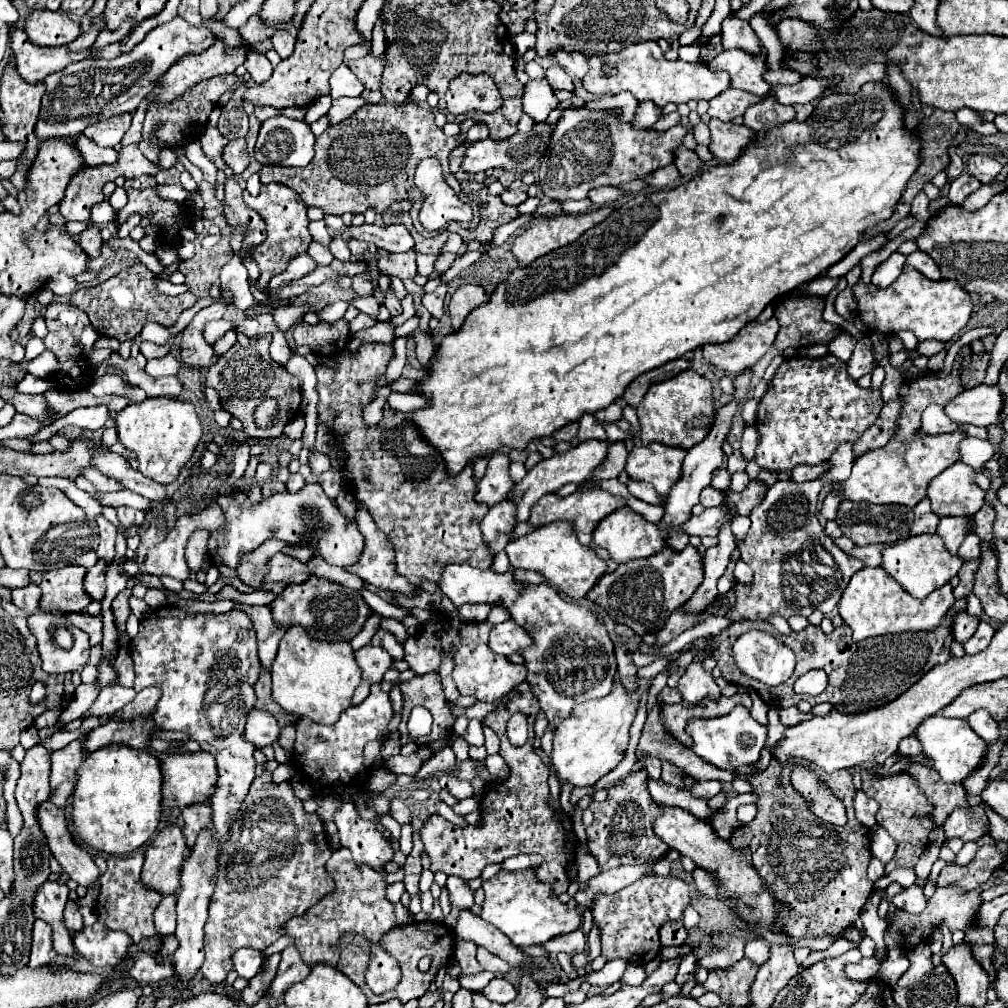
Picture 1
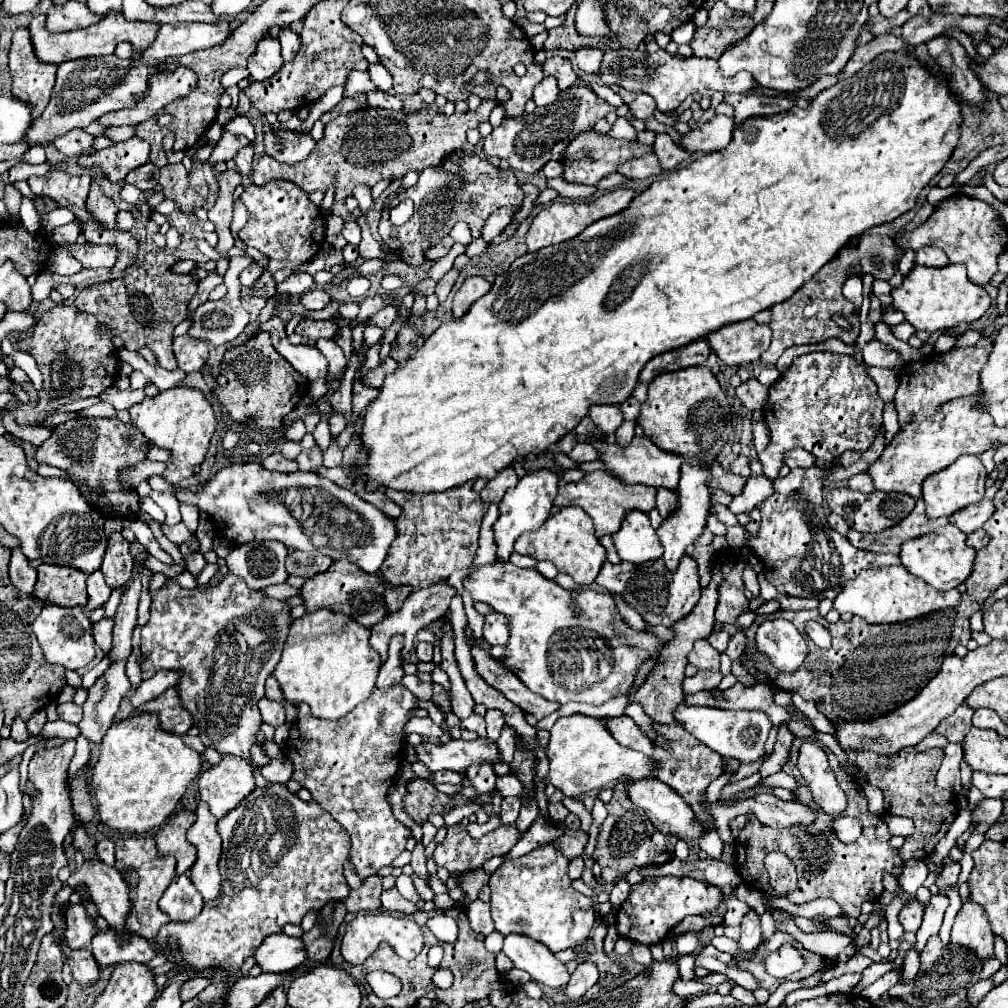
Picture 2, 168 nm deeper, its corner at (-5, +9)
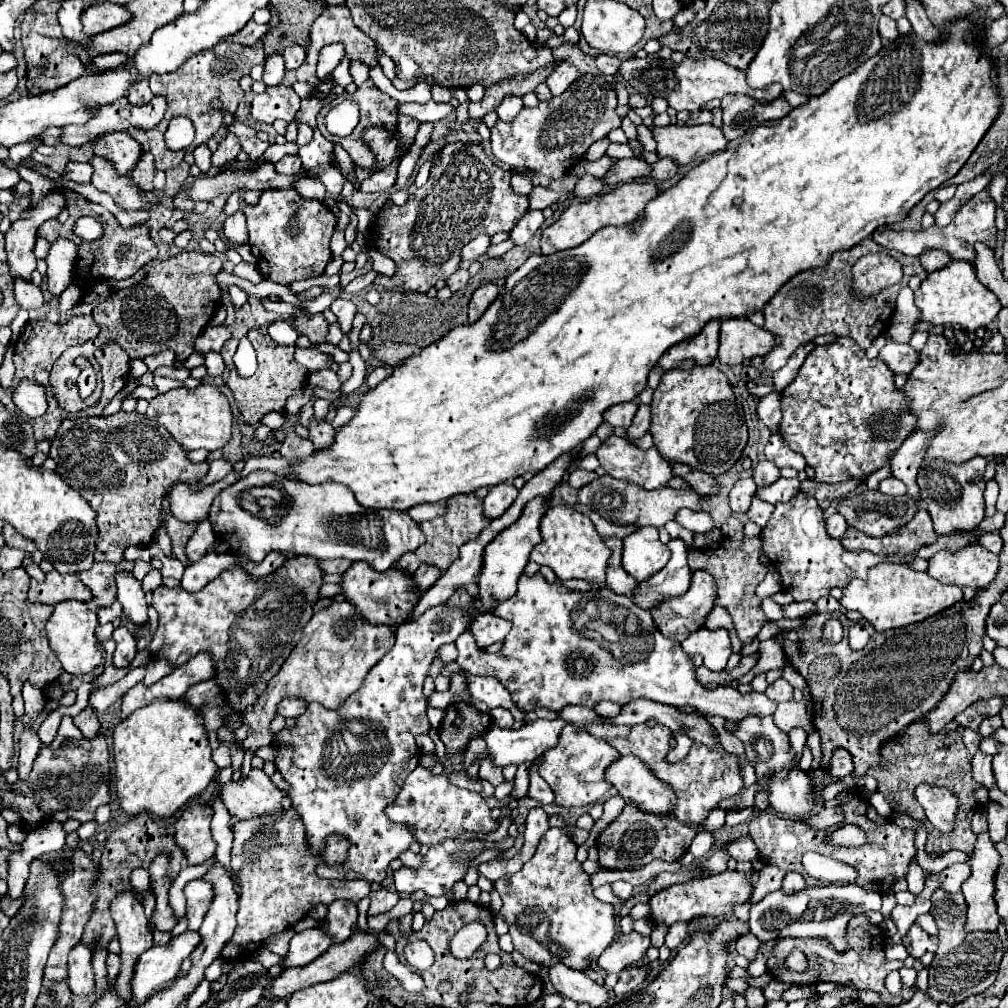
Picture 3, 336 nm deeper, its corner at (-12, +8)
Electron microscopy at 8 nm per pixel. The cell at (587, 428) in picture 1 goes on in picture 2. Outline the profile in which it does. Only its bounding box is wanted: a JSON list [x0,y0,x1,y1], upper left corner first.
[589,405,623,435]

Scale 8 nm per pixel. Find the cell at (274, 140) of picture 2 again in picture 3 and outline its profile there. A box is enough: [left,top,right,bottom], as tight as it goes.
[276,156,302,174]

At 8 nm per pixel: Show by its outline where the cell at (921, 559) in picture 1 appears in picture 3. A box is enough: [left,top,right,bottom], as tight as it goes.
[926,542,998,588]

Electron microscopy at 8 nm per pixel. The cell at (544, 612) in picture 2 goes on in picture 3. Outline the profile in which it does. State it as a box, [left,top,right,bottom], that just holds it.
[455,572,776,720]

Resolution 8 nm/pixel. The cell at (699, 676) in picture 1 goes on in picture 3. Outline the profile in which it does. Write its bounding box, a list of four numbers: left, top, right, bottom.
[682,628,732,670]

